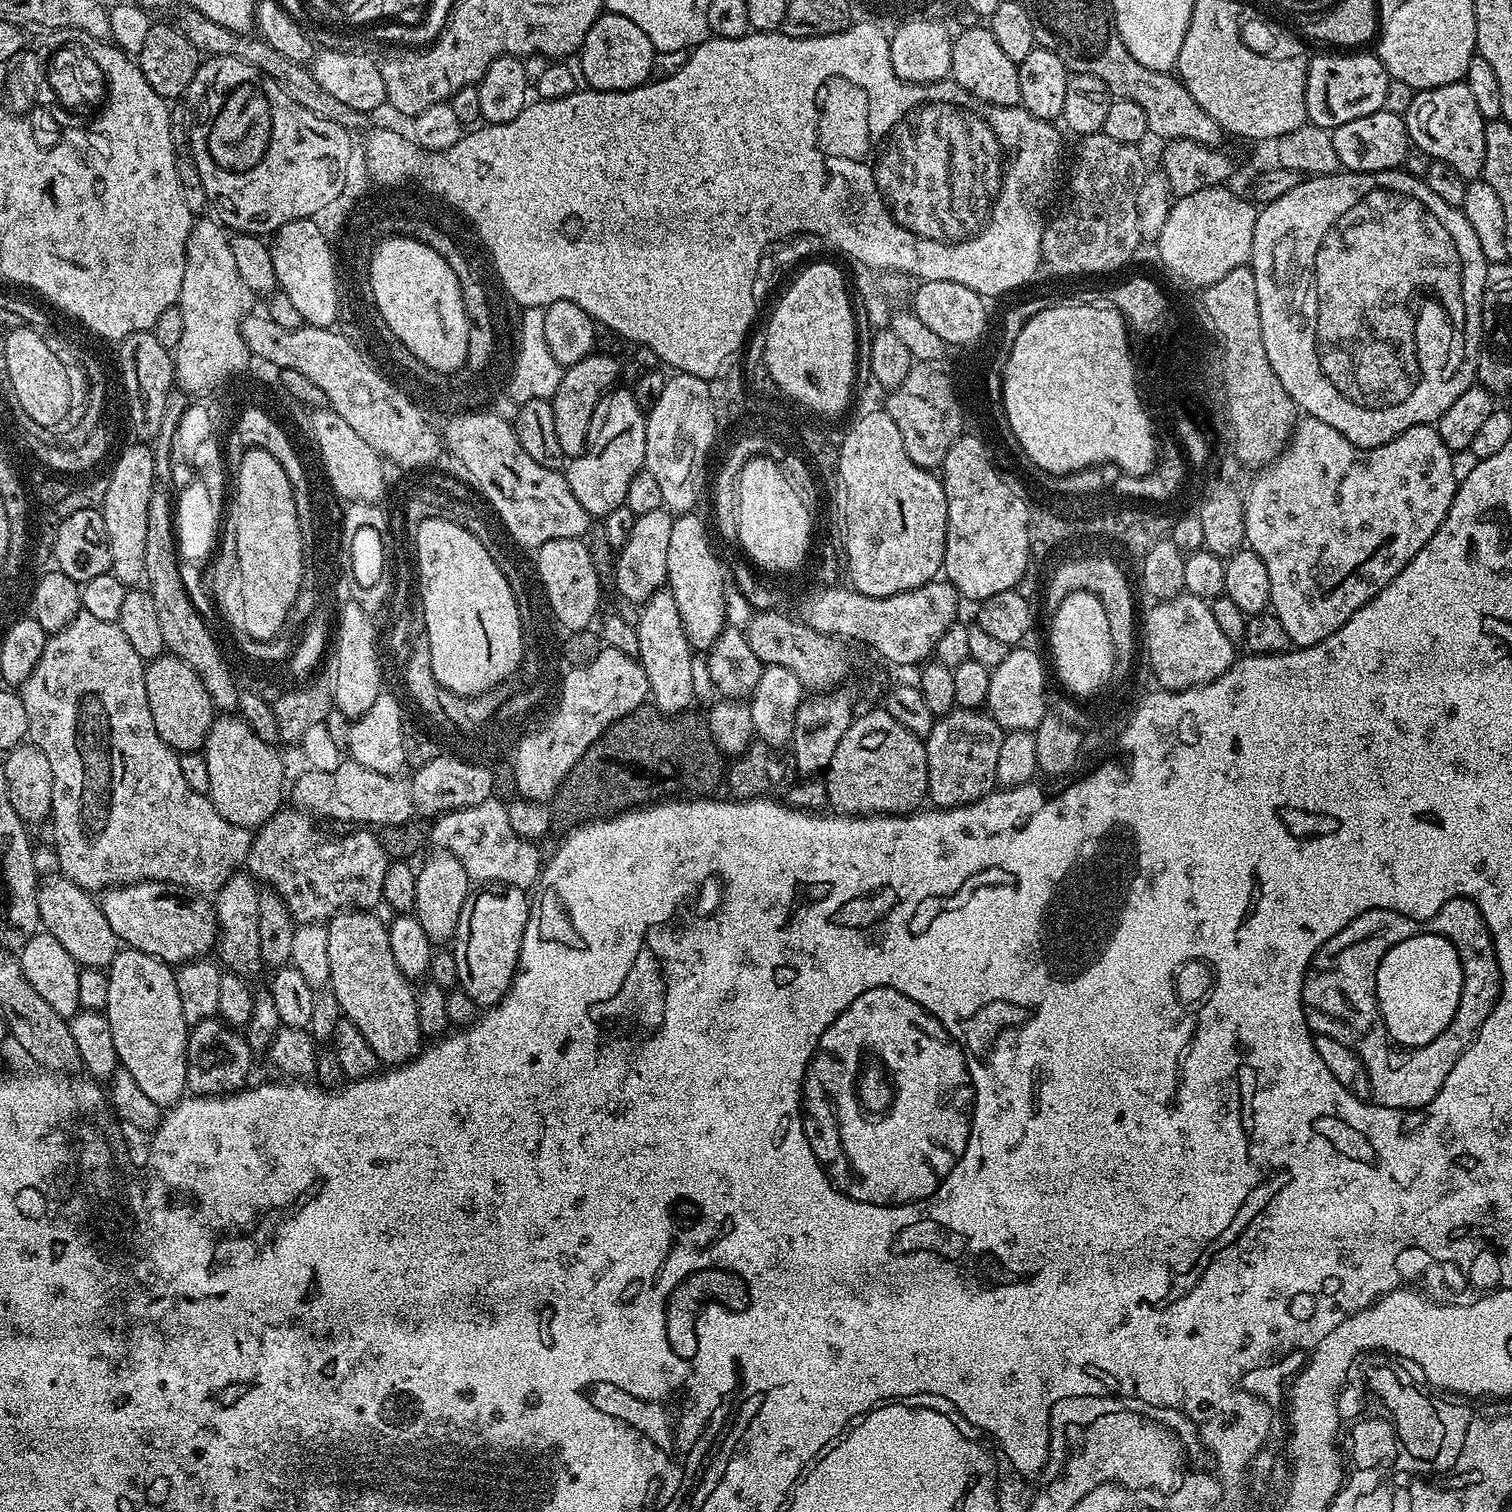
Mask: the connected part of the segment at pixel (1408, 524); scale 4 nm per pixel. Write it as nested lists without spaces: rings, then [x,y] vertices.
[[[1305,415],[1297,423],[1288,447],[1281,452],[1277,460],[1272,461],[1270,466],[1265,467],[1257,475],[1261,475],[1257,480],[1251,481],[1248,496],[1244,500],[1244,539],[1247,547],[1251,548],[1254,554],[1258,554],[1258,558],[1262,558],[1262,563],[1270,573],[1271,611],[1278,618],[1278,622],[1282,622],[1295,647],[1309,648],[1330,638],[1330,634],[1334,634],[1334,630],[1342,627],[1359,608],[1366,606],[1366,602],[1370,602],[1378,593],[1386,590],[1386,586],[1390,586],[1390,582],[1394,582],[1394,578],[1398,578],[1402,569],[1411,562],[1414,554],[1418,554],[1418,550],[1422,550],[1422,546],[1426,546],[1426,542],[1434,538],[1438,526],[1442,526],[1450,510],[1450,502],[1454,502],[1454,494],[1458,487],[1458,482],[1454,478],[1452,453],[1446,442],[1442,442],[1436,427],[1430,424],[1410,426],[1410,430],[1398,434],[1398,438],[1377,448],[1359,448],[1357,444],[1351,444],[1346,437],[1338,434],[1334,426],[1318,422],[1318,418]]]

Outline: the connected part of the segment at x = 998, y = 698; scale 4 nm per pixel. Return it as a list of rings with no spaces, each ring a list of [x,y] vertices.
[[[1013,647],[1006,654],[1006,658],[1002,658],[1002,662],[998,662],[998,666],[990,671],[990,690],[988,691],[986,711],[1005,732],[1032,732],[1049,711],[1048,676],[1044,673],[1044,664],[1040,661],[1038,653],[1031,652],[1030,649],[1024,647]]]

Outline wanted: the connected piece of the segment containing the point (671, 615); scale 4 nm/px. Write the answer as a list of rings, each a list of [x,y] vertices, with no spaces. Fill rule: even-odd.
[[[656,592],[639,609],[640,621],[634,627],[638,634],[638,657],[648,679],[648,691],[654,707],[665,716],[675,716],[689,711],[688,703],[693,703],[693,675],[690,670],[694,649],[686,638],[684,623],[678,610],[678,602],[674,602],[671,592]]]

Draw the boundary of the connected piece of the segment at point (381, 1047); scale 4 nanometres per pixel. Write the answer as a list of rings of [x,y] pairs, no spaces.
[[[343,910],[327,921],[330,990],[336,995],[343,1019],[362,1030],[370,1050],[384,1066],[399,1066],[416,1059],[422,1051],[417,993],[394,962],[385,921],[368,910]]]

